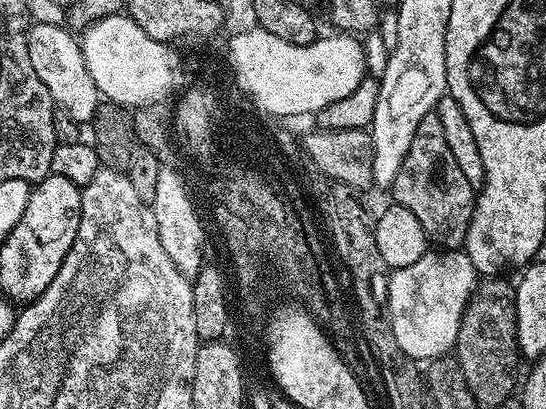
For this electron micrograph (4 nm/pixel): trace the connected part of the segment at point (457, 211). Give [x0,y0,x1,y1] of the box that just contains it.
[391,113,475,249]

